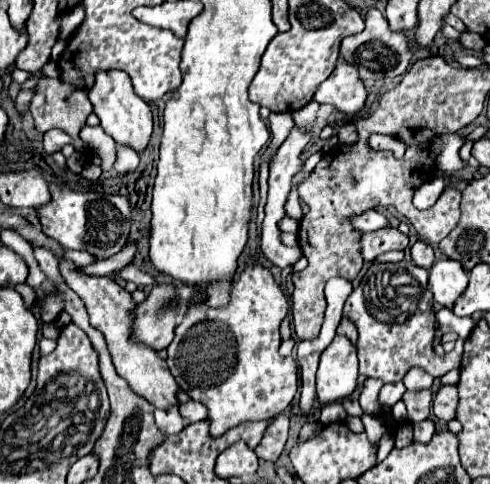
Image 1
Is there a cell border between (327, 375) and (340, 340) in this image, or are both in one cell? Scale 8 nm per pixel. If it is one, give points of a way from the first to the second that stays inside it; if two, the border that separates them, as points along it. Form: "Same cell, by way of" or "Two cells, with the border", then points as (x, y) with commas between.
Same cell, by way of (337, 363)

